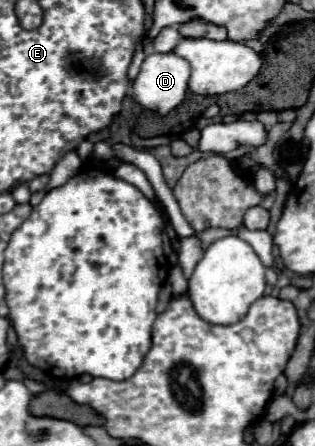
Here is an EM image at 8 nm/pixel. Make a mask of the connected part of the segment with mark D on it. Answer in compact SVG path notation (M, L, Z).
M153 52L143 60L141 72L133 82L133 98L147 110L169 114L175 106L179 106L185 100L185 94L189 88L189 76L191 76L191 66L185 58L177 56L175 52L169 52L169 54Z

